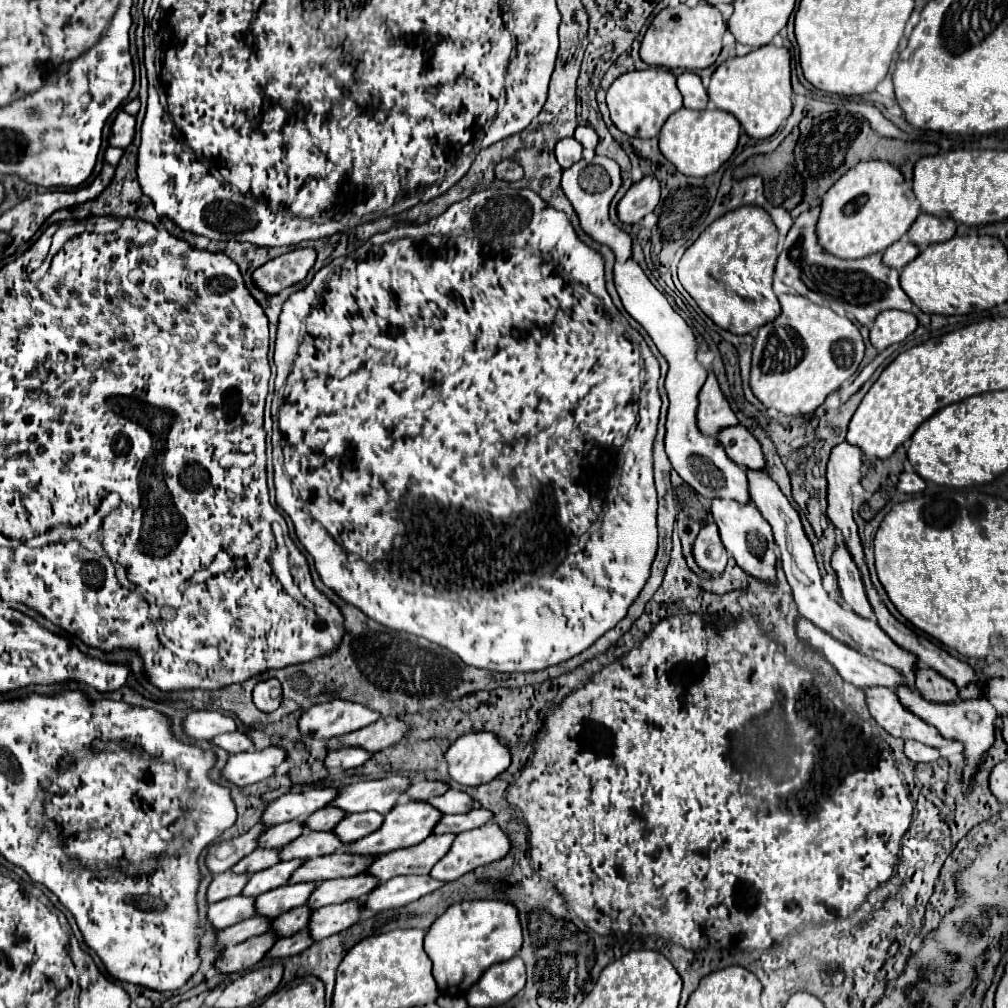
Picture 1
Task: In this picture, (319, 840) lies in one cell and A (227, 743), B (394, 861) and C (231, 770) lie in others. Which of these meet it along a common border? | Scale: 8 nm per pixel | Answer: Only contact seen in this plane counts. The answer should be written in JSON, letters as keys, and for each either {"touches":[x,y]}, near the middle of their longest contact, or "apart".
{"A":"apart","B":"apart","C":"apart"}

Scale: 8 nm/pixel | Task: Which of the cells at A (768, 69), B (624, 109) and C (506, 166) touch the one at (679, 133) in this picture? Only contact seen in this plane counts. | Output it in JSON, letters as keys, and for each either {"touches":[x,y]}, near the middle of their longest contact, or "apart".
{"A":{"touches":[728,112]},"B":{"touches":[667,118]},"C":"apart"}

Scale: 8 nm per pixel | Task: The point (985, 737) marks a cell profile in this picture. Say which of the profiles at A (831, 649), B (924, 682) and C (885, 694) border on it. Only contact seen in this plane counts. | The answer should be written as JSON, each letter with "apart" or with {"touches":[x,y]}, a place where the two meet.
{"A":{"touches":[905,688]},"B":{"touches":[933,702]},"C":{"touches":[919,716]}}

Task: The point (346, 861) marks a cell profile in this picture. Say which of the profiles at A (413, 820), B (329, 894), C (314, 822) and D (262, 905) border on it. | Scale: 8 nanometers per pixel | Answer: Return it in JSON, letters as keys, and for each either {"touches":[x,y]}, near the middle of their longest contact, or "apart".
{"A":{"touches":[358,854]},"B":{"touches":[340,878]},"C":"apart","D":{"touches":[302,883]}}

